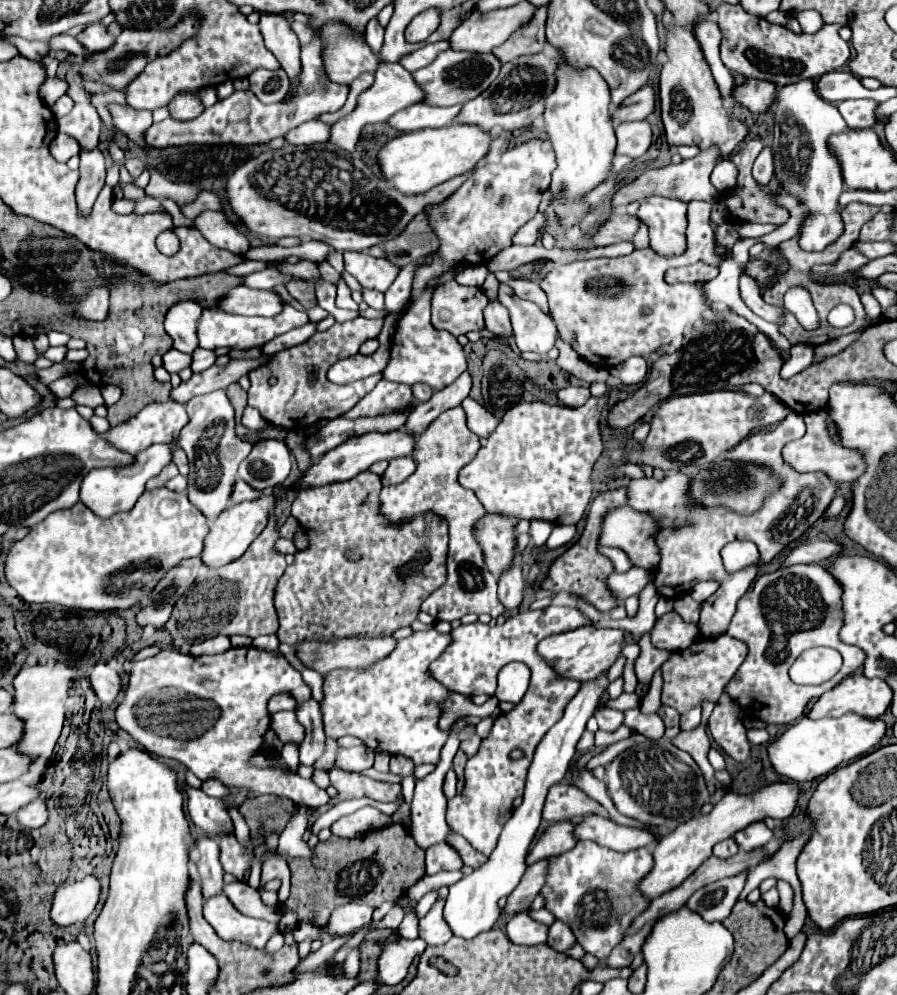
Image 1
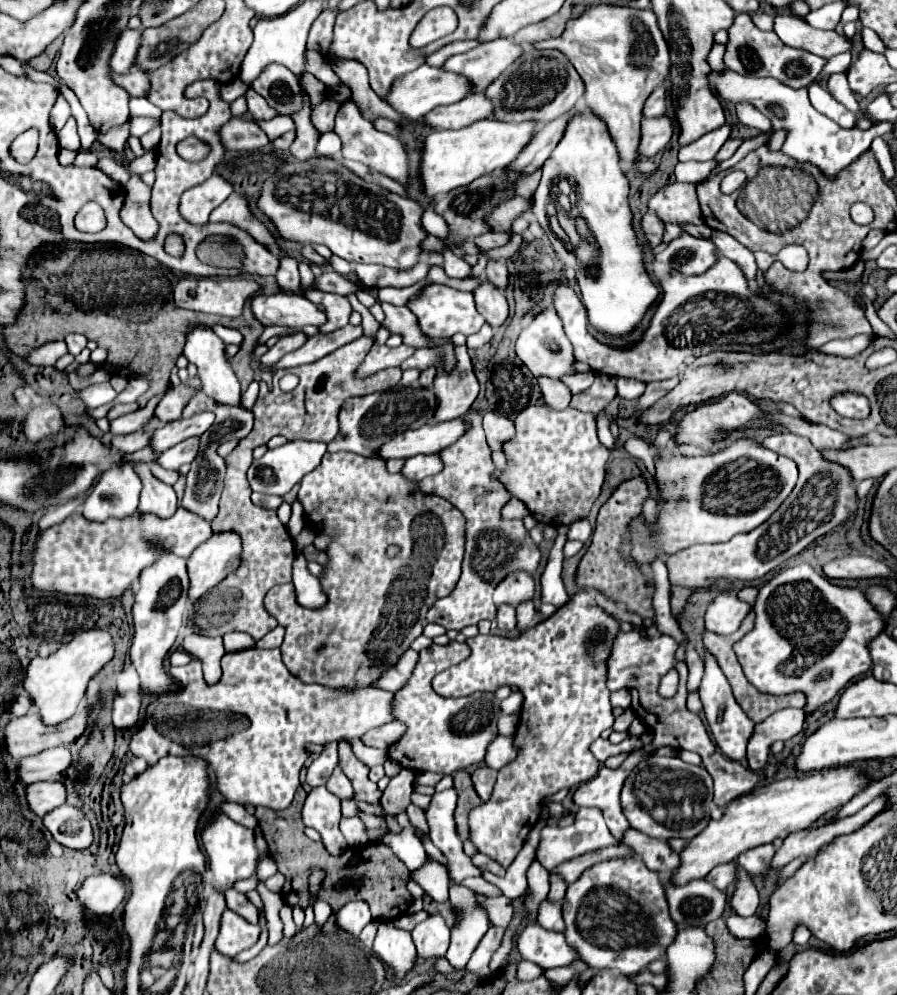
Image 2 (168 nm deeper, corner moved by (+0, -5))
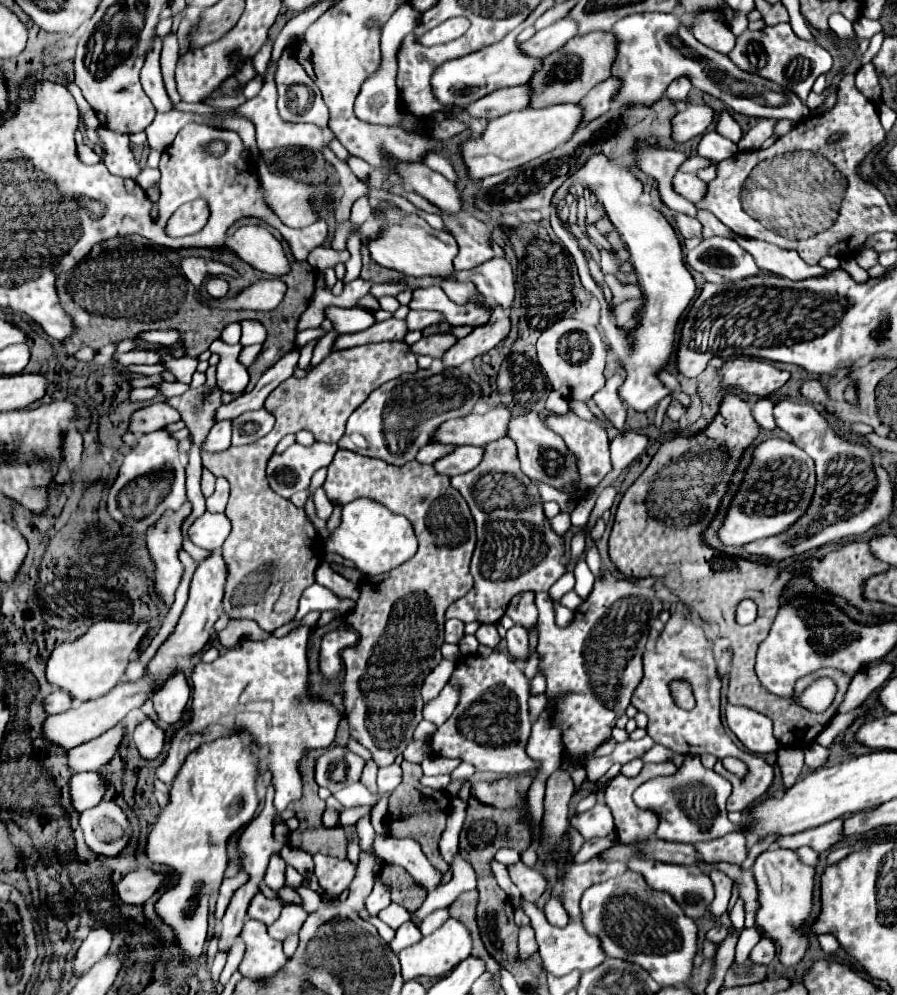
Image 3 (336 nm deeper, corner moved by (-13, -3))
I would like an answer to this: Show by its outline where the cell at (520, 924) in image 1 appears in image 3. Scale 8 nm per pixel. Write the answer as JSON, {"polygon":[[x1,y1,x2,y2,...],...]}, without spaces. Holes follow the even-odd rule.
{"polygon":[[521,898,521,906,525,914,529,917,530,923,533,924,535,932,537,932,537,944,539,944,539,956,543,962,543,968,547,972,547,976,565,976,573,970,579,970,579,972,587,972,587,970,593,970,597,968,603,960,605,960,605,954,601,950,601,944,599,944,599,938,595,936,589,936,583,928,583,924,577,920,577,922,569,922,567,926,563,928,551,926,543,914,535,908,535,904,527,902,525,898]]}

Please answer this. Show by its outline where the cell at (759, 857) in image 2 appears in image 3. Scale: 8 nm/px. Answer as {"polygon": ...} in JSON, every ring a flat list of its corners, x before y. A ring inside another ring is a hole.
{"polygon":[[769,848,757,856,753,864,753,874,759,886,759,902,761,902,755,926,761,930,763,936,781,944,781,962,785,966,793,966,803,958,807,950,807,938,797,928,807,920,811,912,815,870,803,864,793,850]]}

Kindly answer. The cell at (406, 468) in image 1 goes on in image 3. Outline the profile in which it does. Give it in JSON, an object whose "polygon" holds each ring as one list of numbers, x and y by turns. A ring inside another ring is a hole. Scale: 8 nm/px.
{"polygon":[[457,446,451,454,435,460,433,468,435,468,437,474,457,476,457,474,465,474,465,472,473,470,479,464,481,458,483,458,483,448]]}

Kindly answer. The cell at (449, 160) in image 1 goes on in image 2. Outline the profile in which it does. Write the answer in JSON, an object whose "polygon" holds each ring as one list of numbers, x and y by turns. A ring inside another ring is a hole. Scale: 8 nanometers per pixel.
{"polygon":[[478,120,460,130,434,130,426,138,424,158,422,158,422,182,428,196,446,196,458,186,466,186,476,178,490,174,494,170,504,170,518,158,518,154,528,146,534,136,536,122,500,122,500,120]]}

